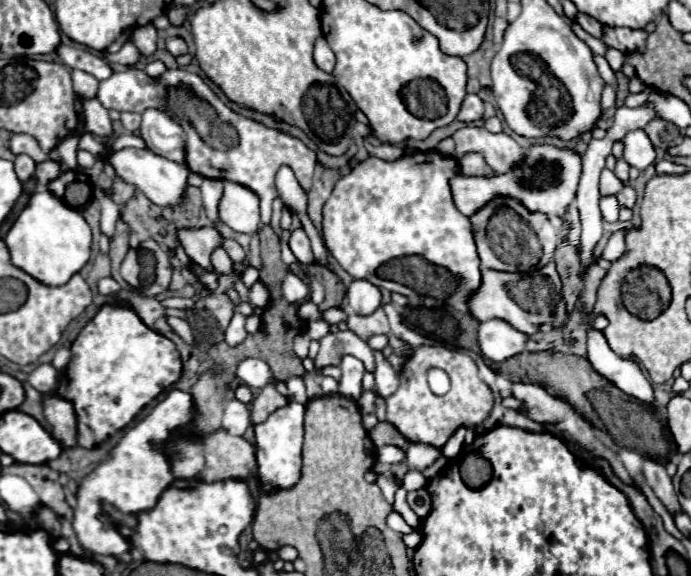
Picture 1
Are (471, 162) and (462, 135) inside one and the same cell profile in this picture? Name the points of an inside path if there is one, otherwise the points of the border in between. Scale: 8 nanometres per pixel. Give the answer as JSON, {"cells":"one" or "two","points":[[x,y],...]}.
{"cells":"two","points":[[458,159],[461,159],[464,155],[470,152],[481,153],[485,158],[485,162],[487,162],[487,164],[497,173],[497,175]]}

